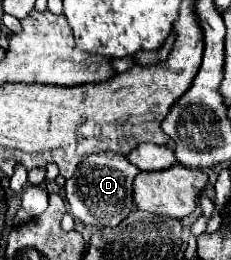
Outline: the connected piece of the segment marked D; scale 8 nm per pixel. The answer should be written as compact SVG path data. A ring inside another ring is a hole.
M106 151L106 153L88 155L64 185L72 217L80 219L86 225L98 225L98 227L118 225L134 209L132 181L138 173L140 173L140 169L134 167L120 153Z

